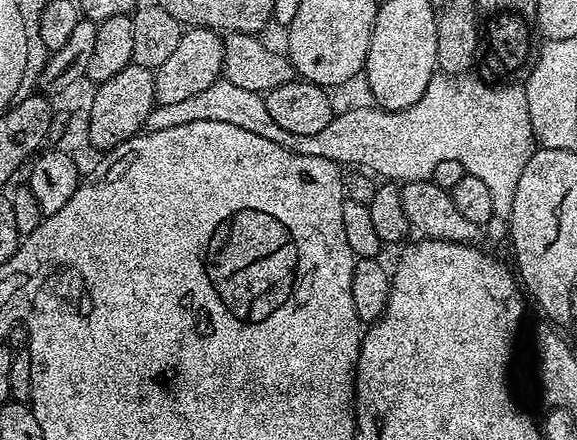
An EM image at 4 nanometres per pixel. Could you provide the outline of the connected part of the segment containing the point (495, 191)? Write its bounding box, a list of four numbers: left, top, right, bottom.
[146,72,537,215]

